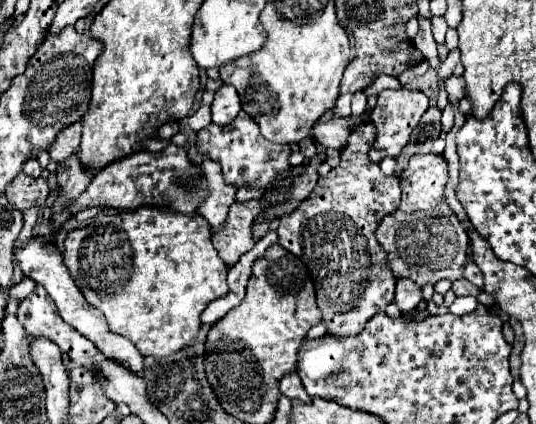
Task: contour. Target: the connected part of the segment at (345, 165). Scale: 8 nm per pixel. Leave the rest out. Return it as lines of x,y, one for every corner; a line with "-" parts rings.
363,122
353,128
347,146
341,150
341,164
331,168
325,178
319,178
311,194
287,216
281,216
281,224
277,228
279,244
295,256
303,258
303,264
309,268
309,274
315,284
317,306
321,310
321,322
327,326
327,334
339,340
347,336
355,336
365,328
365,322
371,320
377,312
383,312
387,304
393,302
395,294
395,276
387,264
387,254
375,240
375,228
383,216
391,214
399,208
401,188
395,176
385,176
377,164
373,164
367,156
371,144
375,140
375,126
371,122

